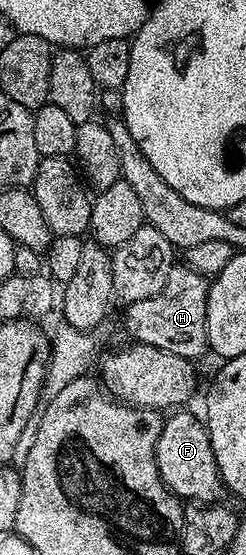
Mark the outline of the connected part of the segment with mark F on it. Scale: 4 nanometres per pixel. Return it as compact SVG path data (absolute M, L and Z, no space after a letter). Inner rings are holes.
M176 411L165 420L162 431L158 435L156 444L156 462L160 478L166 483L168 490L176 497L188 503L216 503L221 500L222 482L218 463L214 459L214 451L210 447L210 435L208 434L207 424L199 416L191 417L188 411Z

